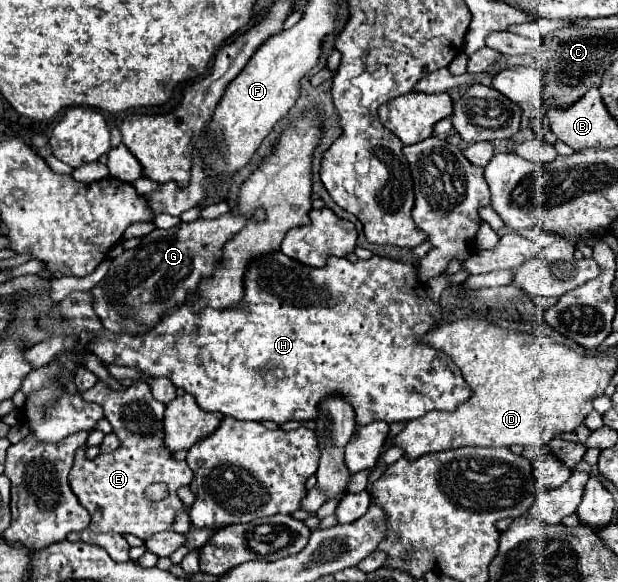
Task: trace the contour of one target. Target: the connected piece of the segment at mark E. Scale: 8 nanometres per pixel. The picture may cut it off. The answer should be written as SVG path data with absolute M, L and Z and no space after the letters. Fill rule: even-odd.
M139 378L137 386L131 386L123 392L111 390L107 384L97 382L91 390L83 392L81 398L85 402L95 402L105 410L105 418L109 420L113 434L117 434L121 448L111 454L99 454L89 460L85 456L87 444L83 444L77 454L73 468L69 472L69 486L73 488L79 502L91 514L91 524L83 532L69 534L71 542L89 542L101 546L115 562L129 560L129 544L125 540L127 534L135 534L143 540L149 540L155 532L169 530L173 526L175 514L181 510L181 498L177 490L181 486L189 486L193 480L193 472L187 462L177 462L171 450L165 450L165 432L163 432L163 412L165 404L157 402L149 390L149 386ZM153 482L165 482L169 486L169 496L165 502L151 504L145 498L145 488Z

